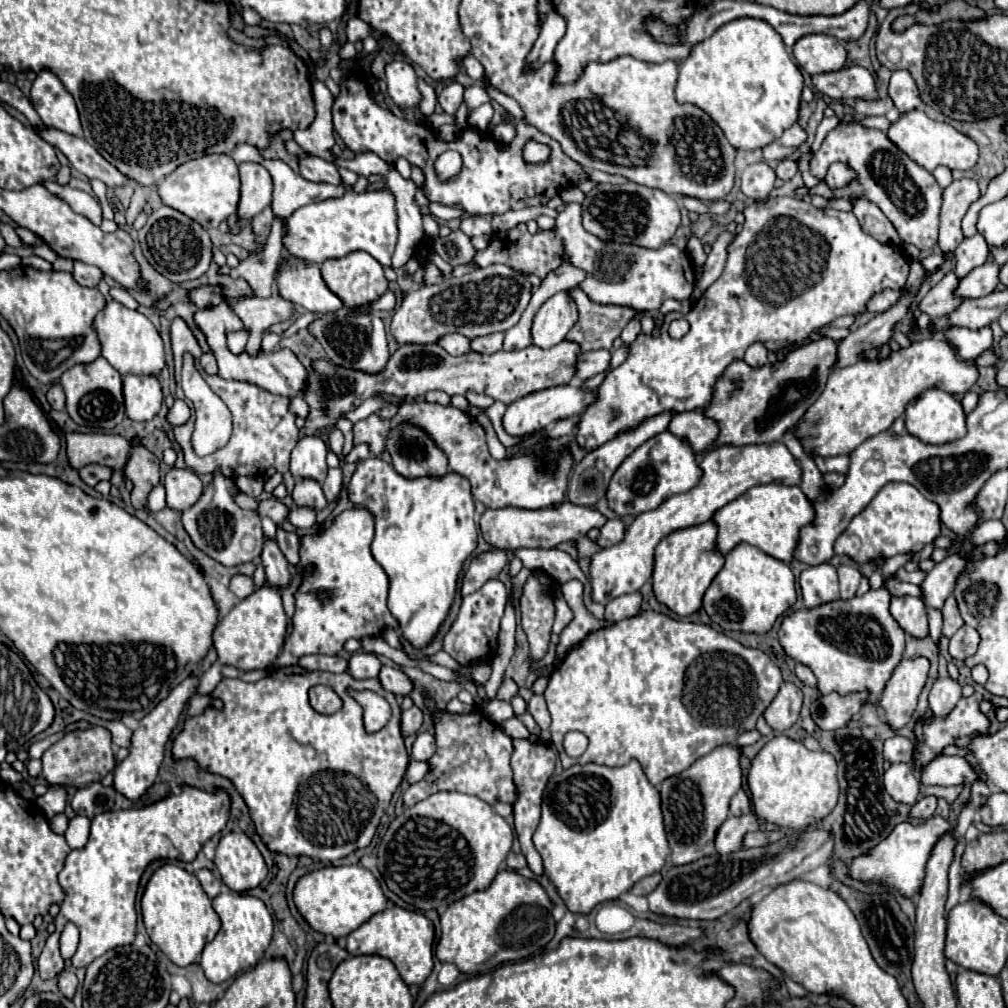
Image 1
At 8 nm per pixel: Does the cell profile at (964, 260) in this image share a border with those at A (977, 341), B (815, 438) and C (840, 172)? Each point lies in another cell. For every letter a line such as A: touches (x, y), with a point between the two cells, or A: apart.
A: apart
B: apart
C: apart

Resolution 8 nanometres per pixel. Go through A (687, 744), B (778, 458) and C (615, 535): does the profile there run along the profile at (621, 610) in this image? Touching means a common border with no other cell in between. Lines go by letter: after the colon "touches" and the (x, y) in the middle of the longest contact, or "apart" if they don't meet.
A: touches (628, 617)
B: touches (620, 595)
C: apart

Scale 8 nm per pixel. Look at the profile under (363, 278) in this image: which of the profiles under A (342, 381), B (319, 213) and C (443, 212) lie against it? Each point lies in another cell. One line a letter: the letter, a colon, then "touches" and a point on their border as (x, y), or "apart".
A: apart
B: touches (351, 252)
C: apart

